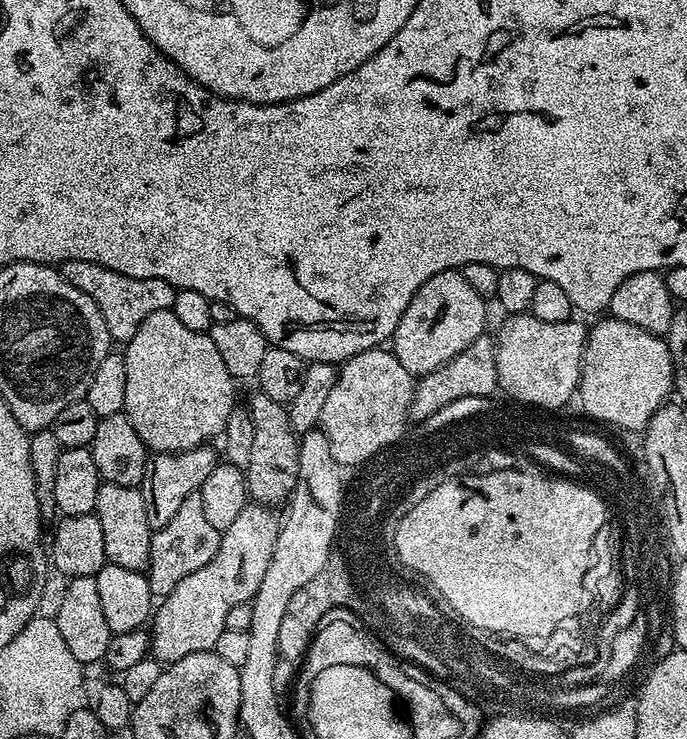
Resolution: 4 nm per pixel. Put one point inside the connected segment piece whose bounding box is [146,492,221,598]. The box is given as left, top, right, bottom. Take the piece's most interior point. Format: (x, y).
(188, 541)

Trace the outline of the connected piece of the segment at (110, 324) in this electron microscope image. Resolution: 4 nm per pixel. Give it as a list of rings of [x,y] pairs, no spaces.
[[[68,260],[66,263],[59,265],[58,271],[61,276],[66,278],[66,282],[70,282],[70,286],[82,290],[82,294],[86,294],[92,299],[94,306],[98,306],[98,310],[106,322],[106,330],[112,335],[113,341],[116,342],[127,342],[130,338],[134,338],[134,334],[138,334],[138,326],[142,326],[142,322],[146,322],[146,318],[150,318],[150,314],[158,314],[158,310],[171,310],[177,294],[177,289],[158,278],[146,278],[145,280],[130,278],[130,274],[118,274],[118,270],[98,266],[98,262]]]

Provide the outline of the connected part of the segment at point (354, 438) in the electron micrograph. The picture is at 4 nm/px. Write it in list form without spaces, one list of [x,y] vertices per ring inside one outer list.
[[[387,347],[371,348],[343,361],[339,365],[330,395],[326,397],[326,406],[322,406],[319,423],[326,438],[330,438],[330,454],[334,454],[337,465],[367,465],[369,463],[367,460],[371,456],[379,457],[381,455],[380,446],[383,442],[394,441],[405,436],[410,424],[413,391],[414,377],[406,370],[406,366],[402,366],[402,362],[398,362],[396,353]]]

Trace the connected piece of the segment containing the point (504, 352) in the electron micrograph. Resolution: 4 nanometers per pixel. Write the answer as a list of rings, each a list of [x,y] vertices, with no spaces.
[[[512,314],[507,317],[508,321],[500,328],[500,333],[495,333],[494,343],[496,346],[496,365],[498,366],[498,385],[502,389],[504,388],[503,395],[505,397],[512,397],[516,400],[520,400],[523,404],[525,400],[536,400],[536,407],[552,407],[556,406],[560,400],[568,398],[573,399],[573,396],[577,393],[580,387],[580,367],[579,362],[584,357],[584,344],[588,340],[588,328],[585,325],[580,325],[576,318],[567,320],[566,322],[542,322],[538,318],[534,318],[530,314]]]

